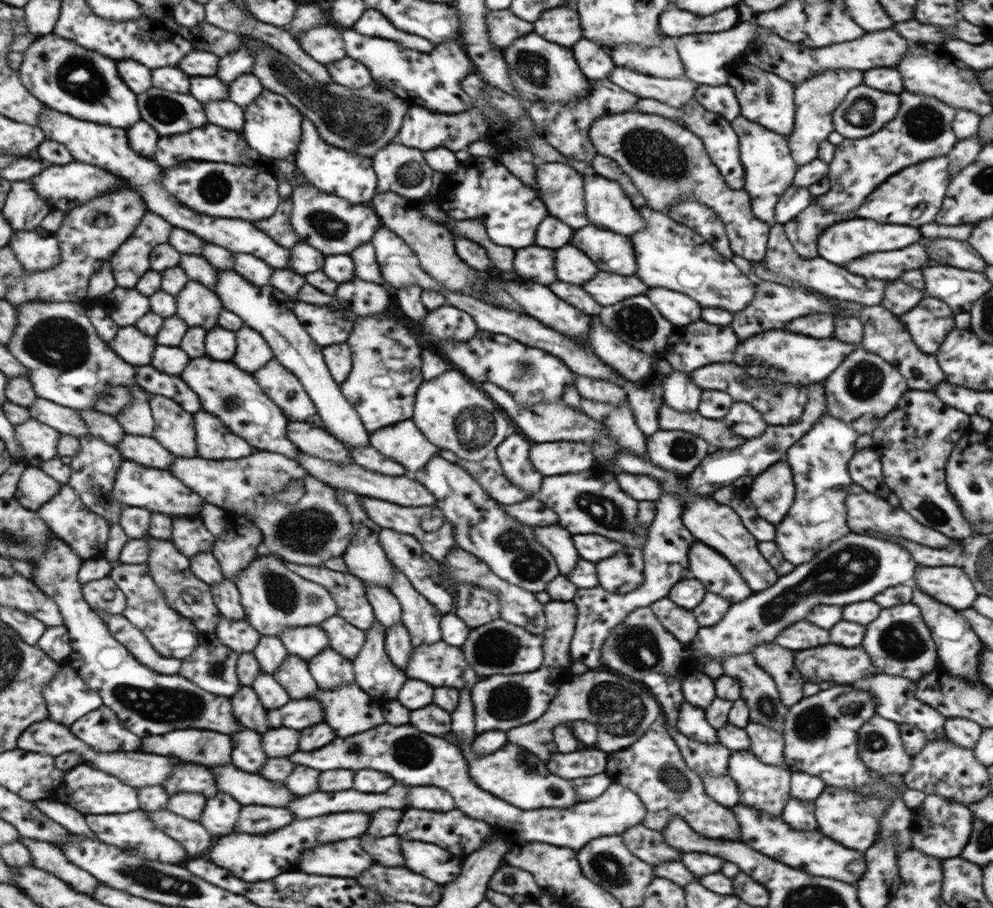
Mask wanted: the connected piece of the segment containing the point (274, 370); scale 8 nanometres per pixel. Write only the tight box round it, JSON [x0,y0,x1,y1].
[252,359,317,421]

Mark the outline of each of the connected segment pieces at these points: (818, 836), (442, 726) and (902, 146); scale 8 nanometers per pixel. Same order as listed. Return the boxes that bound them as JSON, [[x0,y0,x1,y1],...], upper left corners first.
[[731,803,866,883],[410,704,451,738],[813,90,959,213]]

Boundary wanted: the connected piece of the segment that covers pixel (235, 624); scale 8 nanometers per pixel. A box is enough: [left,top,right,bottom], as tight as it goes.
[215,616,261,654]

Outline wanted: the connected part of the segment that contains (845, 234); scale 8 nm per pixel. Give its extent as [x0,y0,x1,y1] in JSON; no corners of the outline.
[816,218,920,266]

